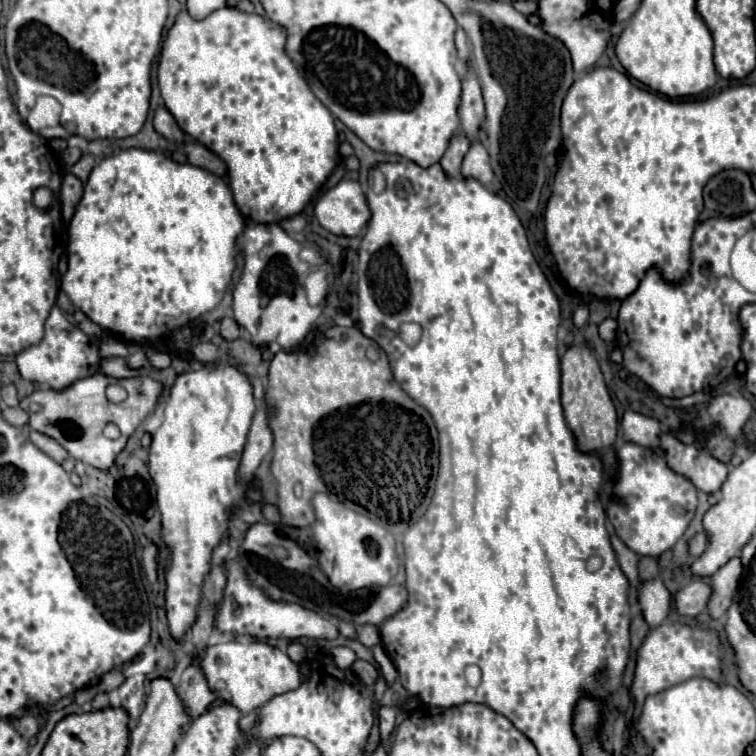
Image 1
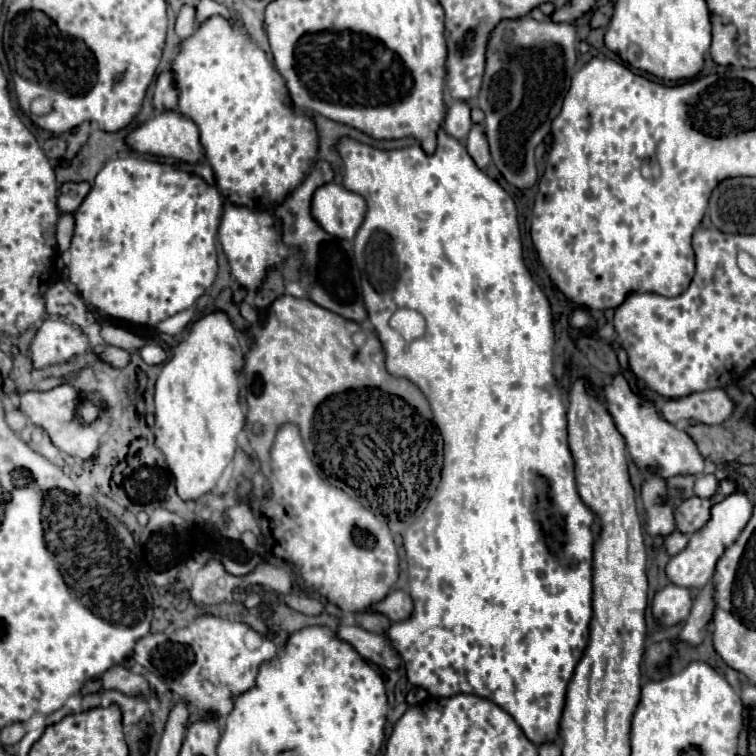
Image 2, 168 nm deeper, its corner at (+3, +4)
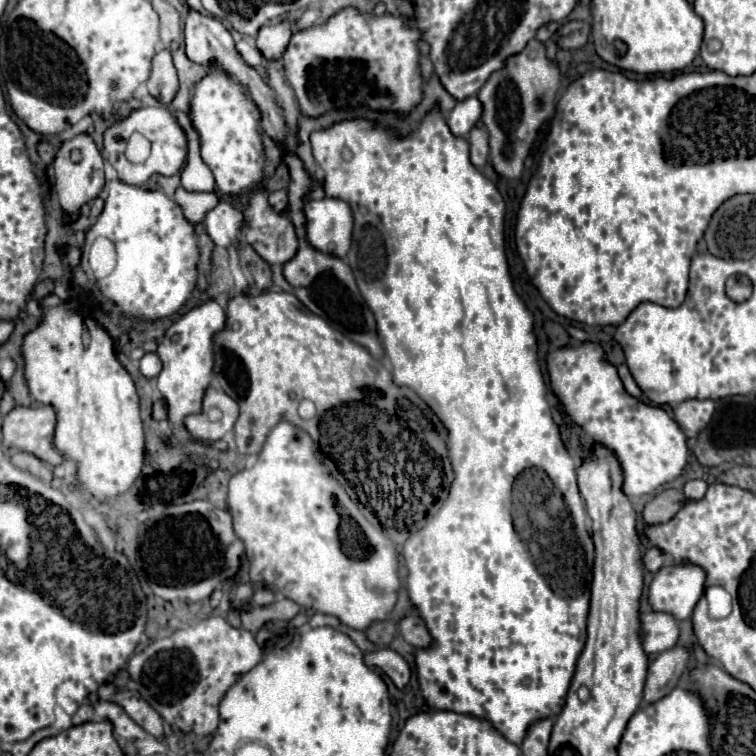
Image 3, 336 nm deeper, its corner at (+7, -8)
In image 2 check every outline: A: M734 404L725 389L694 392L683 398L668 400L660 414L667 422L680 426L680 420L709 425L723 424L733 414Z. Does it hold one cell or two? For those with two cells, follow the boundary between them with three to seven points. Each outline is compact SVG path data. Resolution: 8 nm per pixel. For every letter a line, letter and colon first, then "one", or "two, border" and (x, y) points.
A: one

